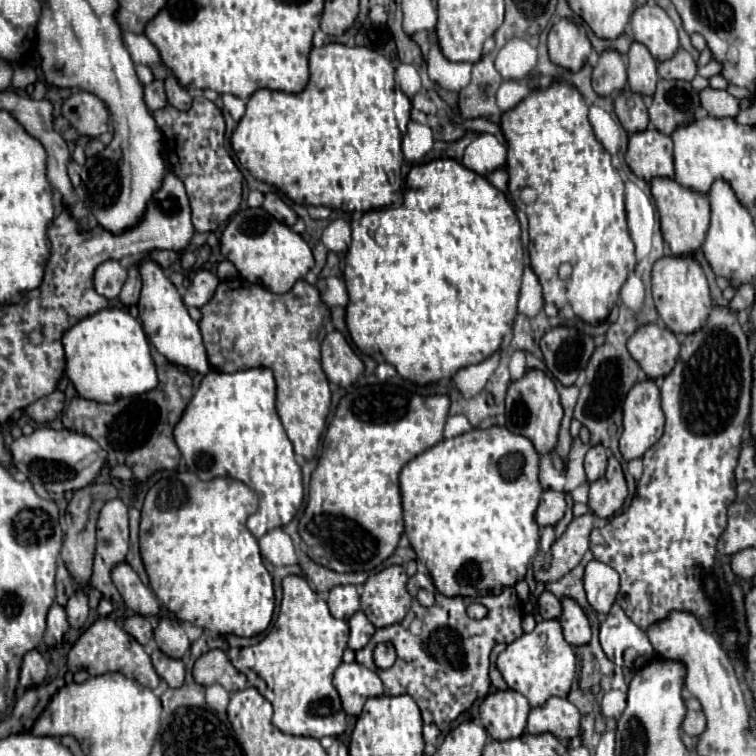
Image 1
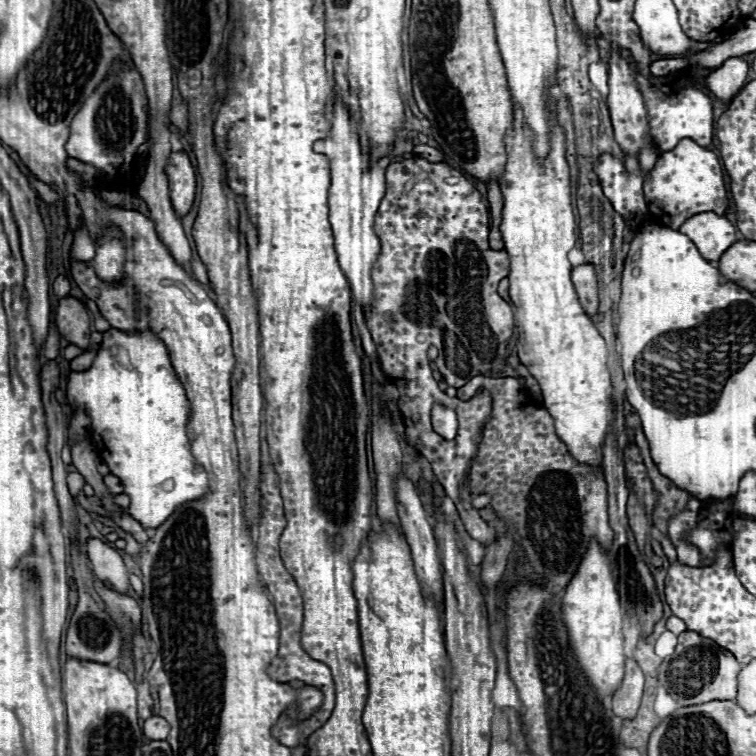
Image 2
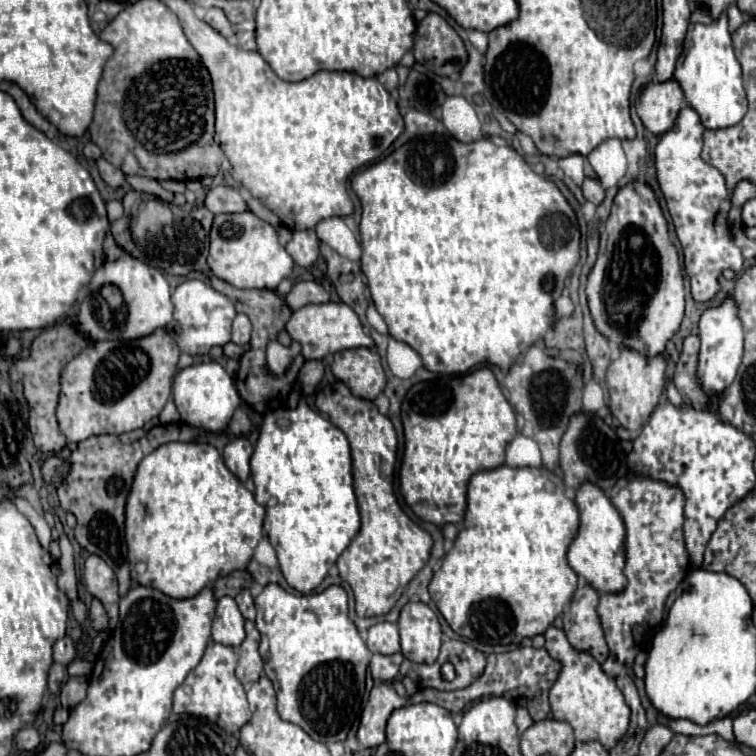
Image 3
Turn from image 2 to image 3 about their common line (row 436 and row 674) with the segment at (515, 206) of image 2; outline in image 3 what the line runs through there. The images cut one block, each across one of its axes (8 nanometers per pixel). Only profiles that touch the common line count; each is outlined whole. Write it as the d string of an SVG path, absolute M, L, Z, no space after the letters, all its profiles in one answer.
M550 626L544 634L546 638L546 652L562 662L562 670L558 674L558 680L554 682L550 690L550 706L552 706L552 716L556 720L568 722L574 728L576 740L588 742L588 740L598 740L606 750L614 748L618 740L628 730L630 724L630 708L624 702L622 692L618 690L614 678L606 676L600 668L600 664L584 652L572 650L564 630Z

